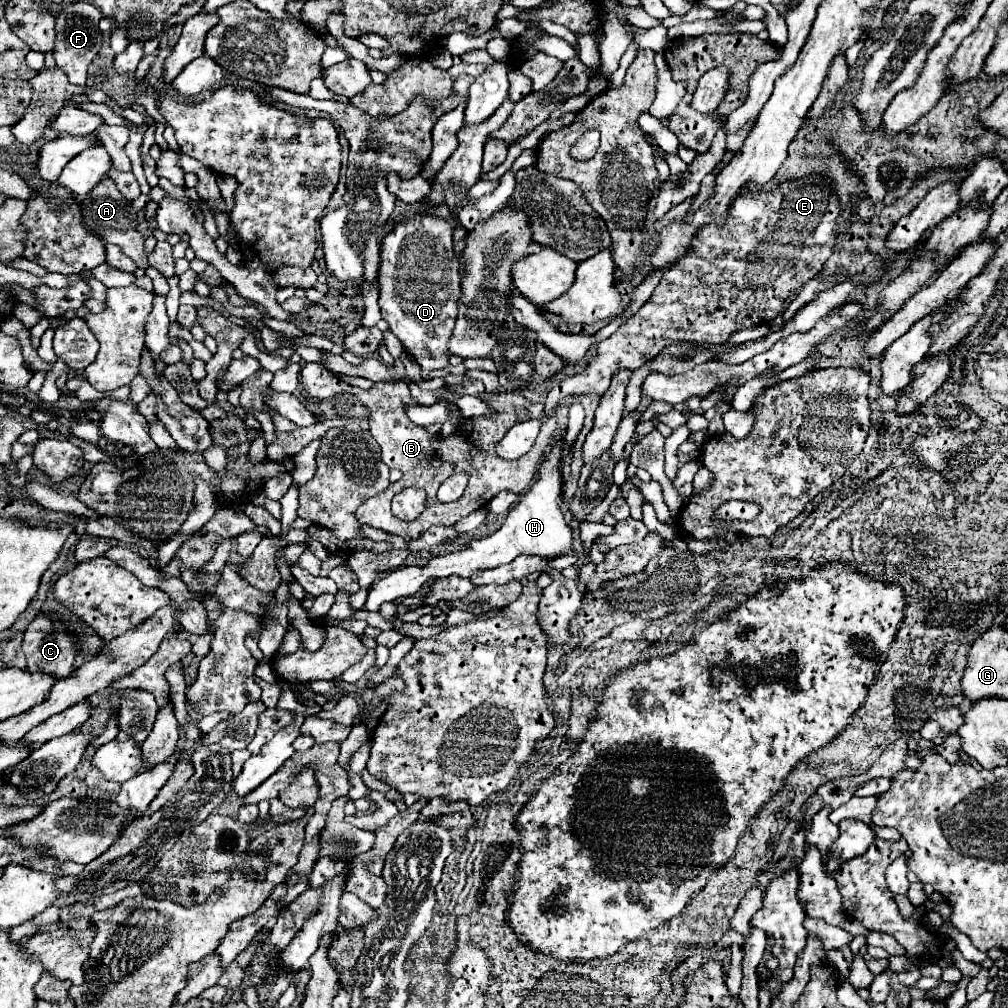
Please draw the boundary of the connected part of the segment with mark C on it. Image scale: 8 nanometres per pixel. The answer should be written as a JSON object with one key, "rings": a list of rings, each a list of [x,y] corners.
{"rings":[[[39,614],[25,630],[23,652],[31,674],[49,674],[57,680],[73,672],[75,642],[63,630],[63,622],[53,614]]]}

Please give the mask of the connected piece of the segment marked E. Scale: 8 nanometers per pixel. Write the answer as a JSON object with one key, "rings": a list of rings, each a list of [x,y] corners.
{"rings":[[[809,174],[797,180],[785,180],[773,186],[773,190],[739,194],[731,202],[725,222],[723,224],[709,222],[707,226],[703,226],[703,230],[693,238],[691,250],[683,258],[679,258],[677,264],[661,278],[653,296],[641,306],[641,310],[631,318],[627,318],[627,322],[621,324],[615,334],[611,334],[609,338],[597,344],[597,356],[591,360],[591,364],[583,368],[579,374],[567,376],[557,384],[553,384],[553,388],[547,392],[547,398],[545,398],[545,414],[539,420],[527,420],[527,422],[515,424],[503,436],[503,440],[497,442],[497,448],[495,448],[497,456],[505,460],[515,460],[525,452],[529,452],[539,434],[539,426],[543,424],[543,420],[553,416],[559,406],[571,404],[579,396],[585,396],[585,394],[603,396],[611,384],[615,370],[621,370],[621,368],[637,370],[641,364],[655,358],[665,346],[675,342],[725,344],[733,332],[751,328],[755,324],[767,322],[777,314],[781,314],[783,302],[789,298],[789,294],[795,288],[801,288],[811,278],[815,278],[821,272],[827,258],[831,256],[839,236],[837,216],[839,216],[839,196],[835,194],[831,178],[827,174]]]}

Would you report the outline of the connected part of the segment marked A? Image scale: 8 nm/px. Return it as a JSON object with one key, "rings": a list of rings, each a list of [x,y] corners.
{"rings":[[[105,178],[103,182],[99,182],[99,186],[95,186],[95,190],[91,190],[91,194],[87,194],[87,198],[83,202],[83,218],[85,218],[87,226],[91,226],[91,230],[103,234],[105,242],[117,244],[123,250],[123,254],[133,252],[131,258],[139,268],[149,268],[147,252],[145,252],[145,238],[137,230],[137,224],[139,224],[137,212],[121,196],[121,192],[117,190],[117,184],[111,178]]]}

